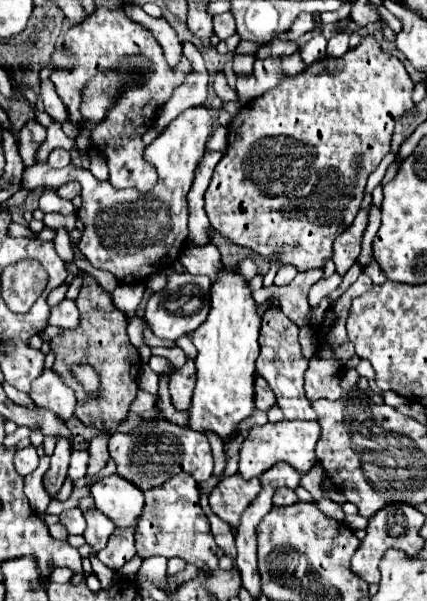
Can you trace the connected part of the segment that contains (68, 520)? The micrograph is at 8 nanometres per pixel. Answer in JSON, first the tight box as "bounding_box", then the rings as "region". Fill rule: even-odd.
{"bounding_box":[60,509,86,535],"region":[[[68,509],[60,513],[60,523],[68,529],[70,535],[82,535],[86,529],[86,519],[80,509]]]}

